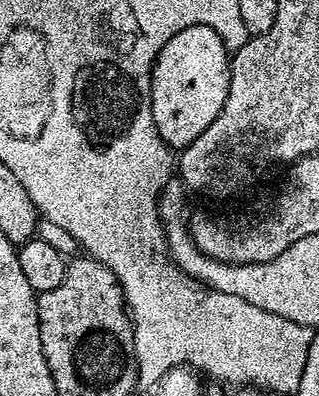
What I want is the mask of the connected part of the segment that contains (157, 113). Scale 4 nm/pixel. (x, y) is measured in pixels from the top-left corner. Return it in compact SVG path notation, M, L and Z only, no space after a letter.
M208 26L181 28L181 32L161 48L151 69L151 108L153 124L166 146L188 146L219 118L229 92L231 64L221 36Z

